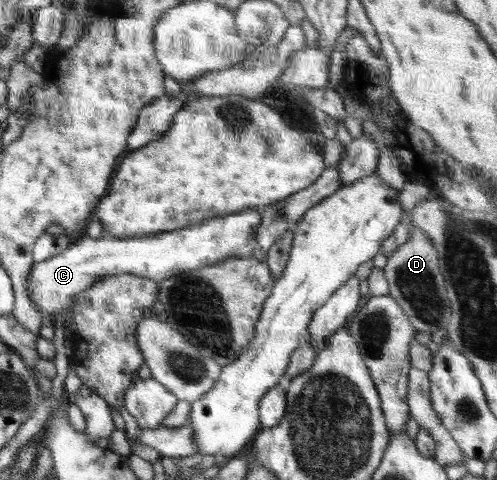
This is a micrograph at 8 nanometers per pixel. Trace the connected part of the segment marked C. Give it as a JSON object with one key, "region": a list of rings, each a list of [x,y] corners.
{"region":[[[248,209],[151,237],[85,236],[69,244],[60,254],[34,264],[28,277],[28,294],[38,310],[44,314],[47,320],[45,322],[52,322],[56,314],[72,304],[76,295],[102,277],[134,274],[160,284],[182,270],[204,268],[225,259],[252,257],[260,225],[260,209]]]}

